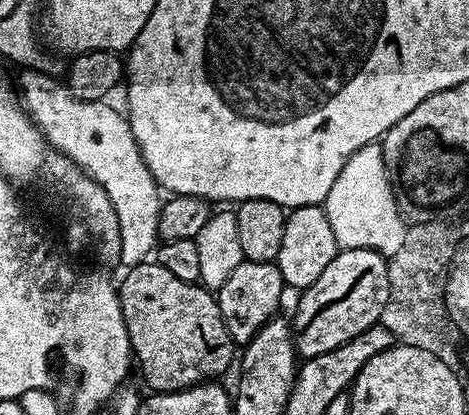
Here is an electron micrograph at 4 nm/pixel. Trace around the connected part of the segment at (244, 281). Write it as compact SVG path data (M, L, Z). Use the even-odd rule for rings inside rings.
M244 259L237 265L228 280L217 290L221 317L225 321L225 329L229 337L236 345L246 345L253 341L253 337L259 330L276 318L279 302L283 299L285 284L279 272L278 262L258 263Z

